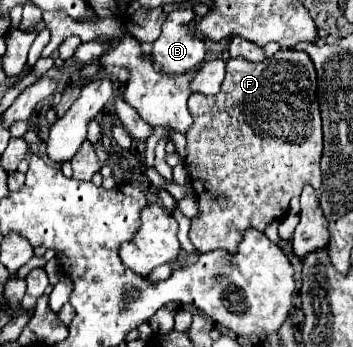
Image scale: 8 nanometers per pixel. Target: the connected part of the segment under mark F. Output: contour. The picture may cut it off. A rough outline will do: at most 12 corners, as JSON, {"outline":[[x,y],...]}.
{"outline":[[304,51],[192,93],[190,241],[234,251],[320,189]]}

